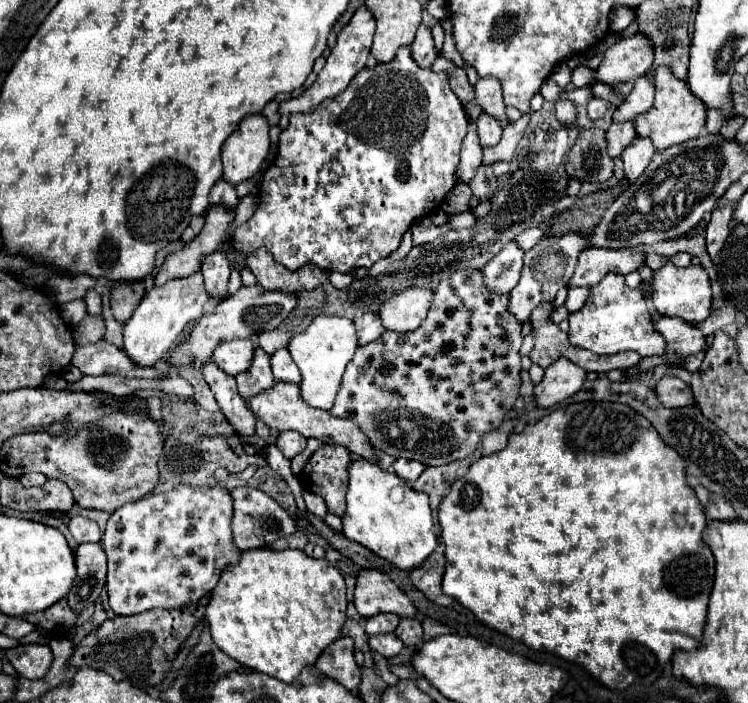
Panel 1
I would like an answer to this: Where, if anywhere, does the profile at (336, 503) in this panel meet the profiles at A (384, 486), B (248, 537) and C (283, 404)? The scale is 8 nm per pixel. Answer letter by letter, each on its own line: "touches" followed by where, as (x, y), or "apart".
A: touches (347, 487)
B: apart
C: touches (342, 446)

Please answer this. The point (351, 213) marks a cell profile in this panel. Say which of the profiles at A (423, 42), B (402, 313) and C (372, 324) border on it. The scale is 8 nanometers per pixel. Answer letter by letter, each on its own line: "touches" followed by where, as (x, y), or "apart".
A: touches (414, 60)
B: apart
C: apart

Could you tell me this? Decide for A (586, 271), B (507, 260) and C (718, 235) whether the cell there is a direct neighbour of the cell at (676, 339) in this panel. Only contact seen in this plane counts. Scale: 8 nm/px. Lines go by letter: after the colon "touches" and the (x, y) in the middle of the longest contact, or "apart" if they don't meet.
A: apart
B: apart
C: apart

